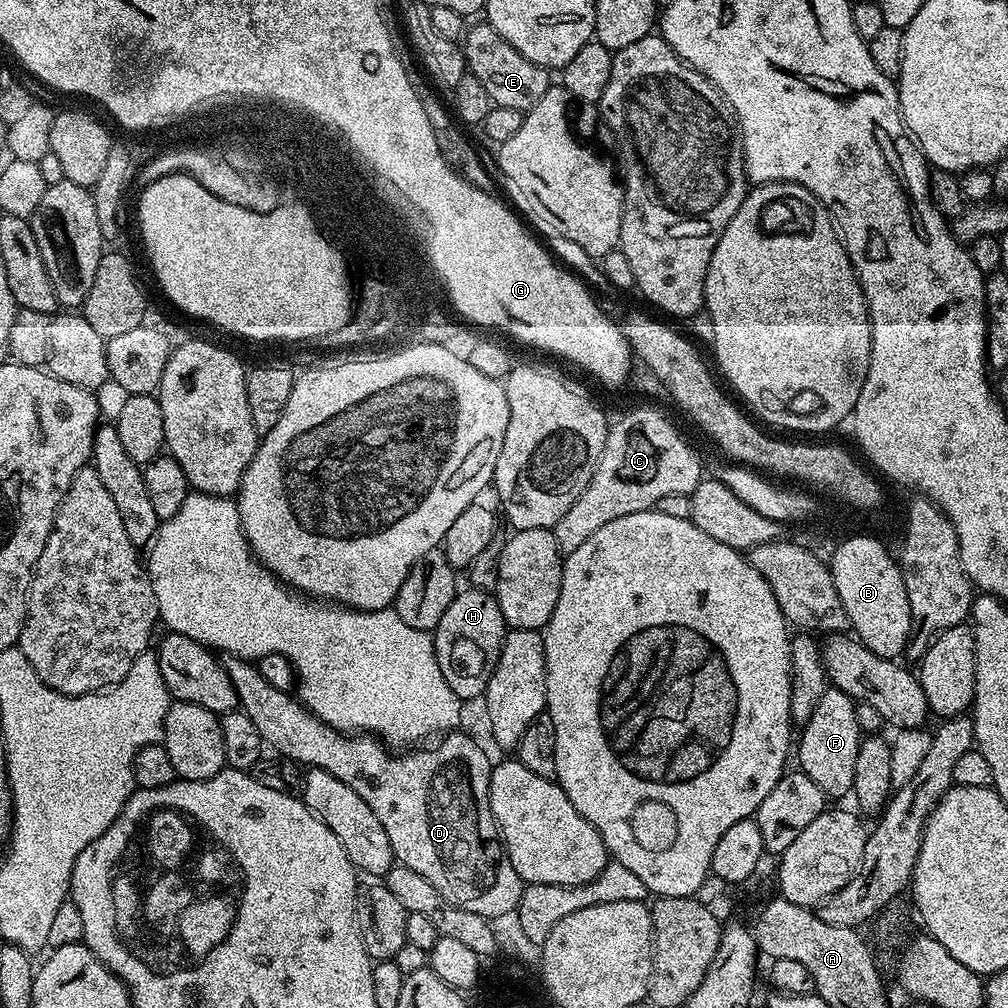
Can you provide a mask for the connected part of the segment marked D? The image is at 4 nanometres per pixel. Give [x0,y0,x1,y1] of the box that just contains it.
[222,655,525,918]

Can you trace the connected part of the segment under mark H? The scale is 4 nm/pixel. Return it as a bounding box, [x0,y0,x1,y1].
[434,586,506,702]

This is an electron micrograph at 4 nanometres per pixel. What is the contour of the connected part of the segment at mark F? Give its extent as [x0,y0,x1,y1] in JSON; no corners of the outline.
[798,686,862,797]

